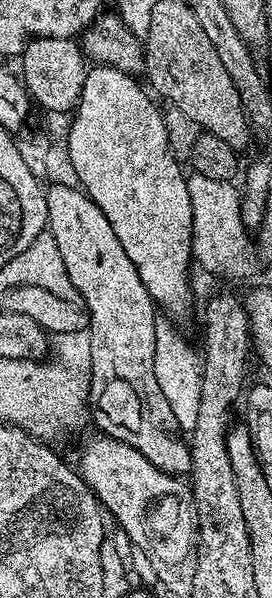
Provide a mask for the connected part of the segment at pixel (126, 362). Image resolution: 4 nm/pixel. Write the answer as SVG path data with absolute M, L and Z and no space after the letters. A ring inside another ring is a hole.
M53 184L50 188L48 185L45 192L49 219L47 232L59 246L67 274L83 296L83 302L89 311L89 411L92 423L97 423L101 427L98 429L112 440L139 450L139 454L143 454L143 458L147 458L151 466L163 470L168 476L184 477L191 473L189 446L181 429L177 427L171 402L167 402L163 390L159 390L159 378L155 378L158 309L147 286L143 286L143 278L139 278L139 270L135 270L131 258L127 258L123 245L119 243L119 238L115 238L115 230L111 222L107 222L103 210L99 210L99 206L95 206L95 202L80 187L70 184Z

